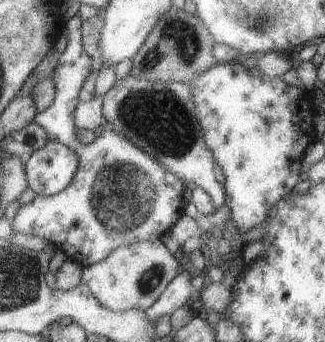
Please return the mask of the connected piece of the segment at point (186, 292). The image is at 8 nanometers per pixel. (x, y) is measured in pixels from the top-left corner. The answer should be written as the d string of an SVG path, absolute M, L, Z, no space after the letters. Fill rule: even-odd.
M184 262L181 271L169 282L157 301L145 310L145 317L149 317L149 321L153 321L154 324L159 317L171 315L187 299L195 297L194 289L190 285L191 279L193 279L193 275L190 266Z

